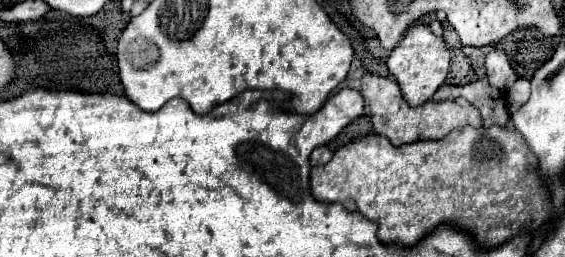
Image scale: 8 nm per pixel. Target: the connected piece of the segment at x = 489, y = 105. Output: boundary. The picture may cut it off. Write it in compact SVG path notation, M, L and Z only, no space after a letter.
M480 78L464 86L444 84L432 98L434 100L450 100L450 98L454 100L456 96L464 96L470 104L474 104L480 110L484 126L492 126L492 124L506 126L510 120L508 106L506 106L506 92L492 88L488 78Z

